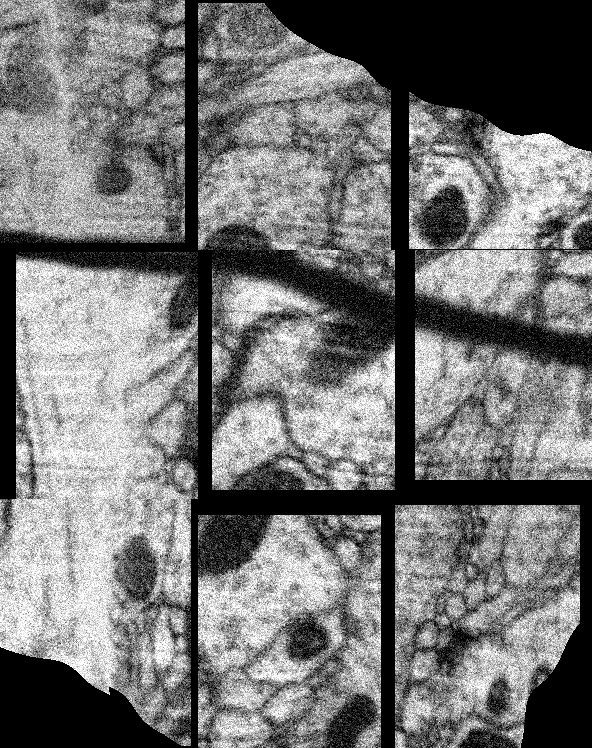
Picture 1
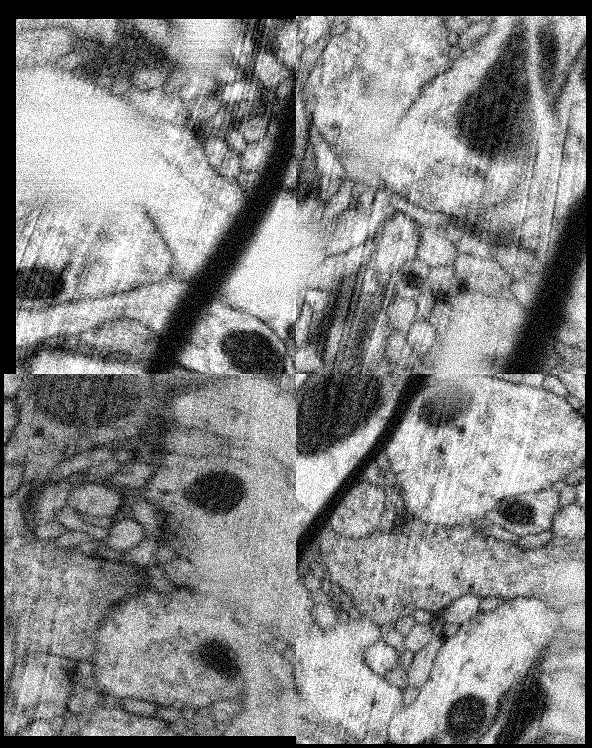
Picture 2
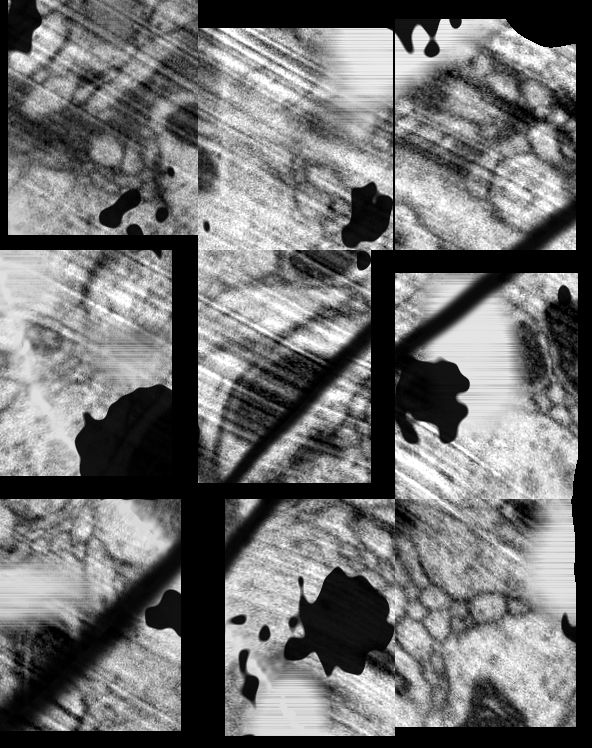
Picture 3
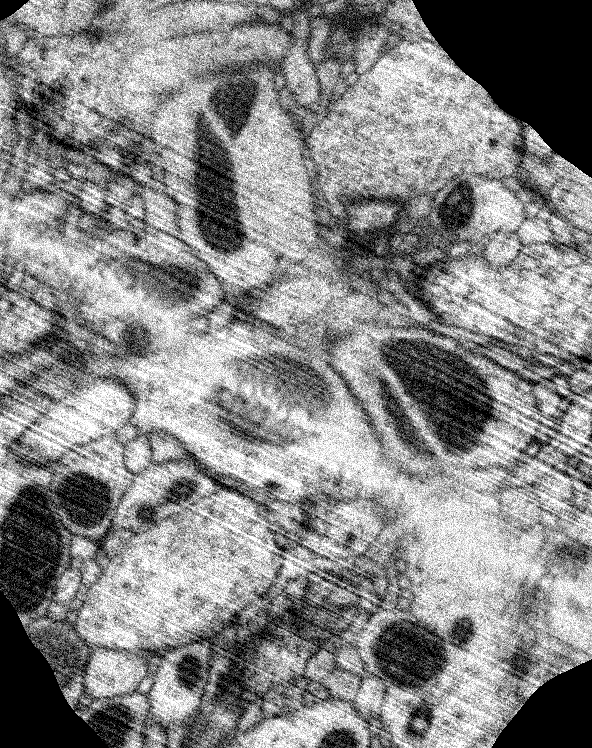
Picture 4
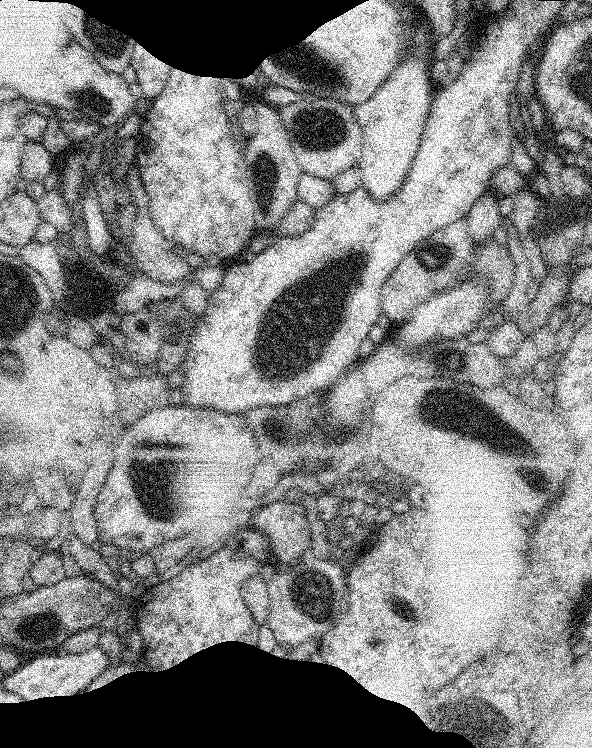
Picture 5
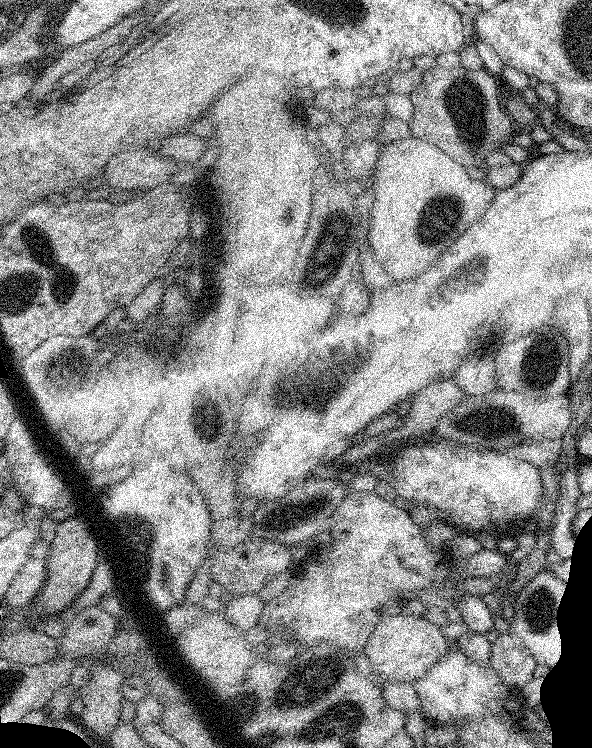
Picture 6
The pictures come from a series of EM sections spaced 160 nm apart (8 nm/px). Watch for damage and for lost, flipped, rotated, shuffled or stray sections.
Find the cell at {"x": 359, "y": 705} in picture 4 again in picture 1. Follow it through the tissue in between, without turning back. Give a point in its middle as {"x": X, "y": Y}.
{"x": 569, "y": 438}

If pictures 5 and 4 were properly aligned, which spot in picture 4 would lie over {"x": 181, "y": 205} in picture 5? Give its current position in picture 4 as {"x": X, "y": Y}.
{"x": 232, "y": 563}

